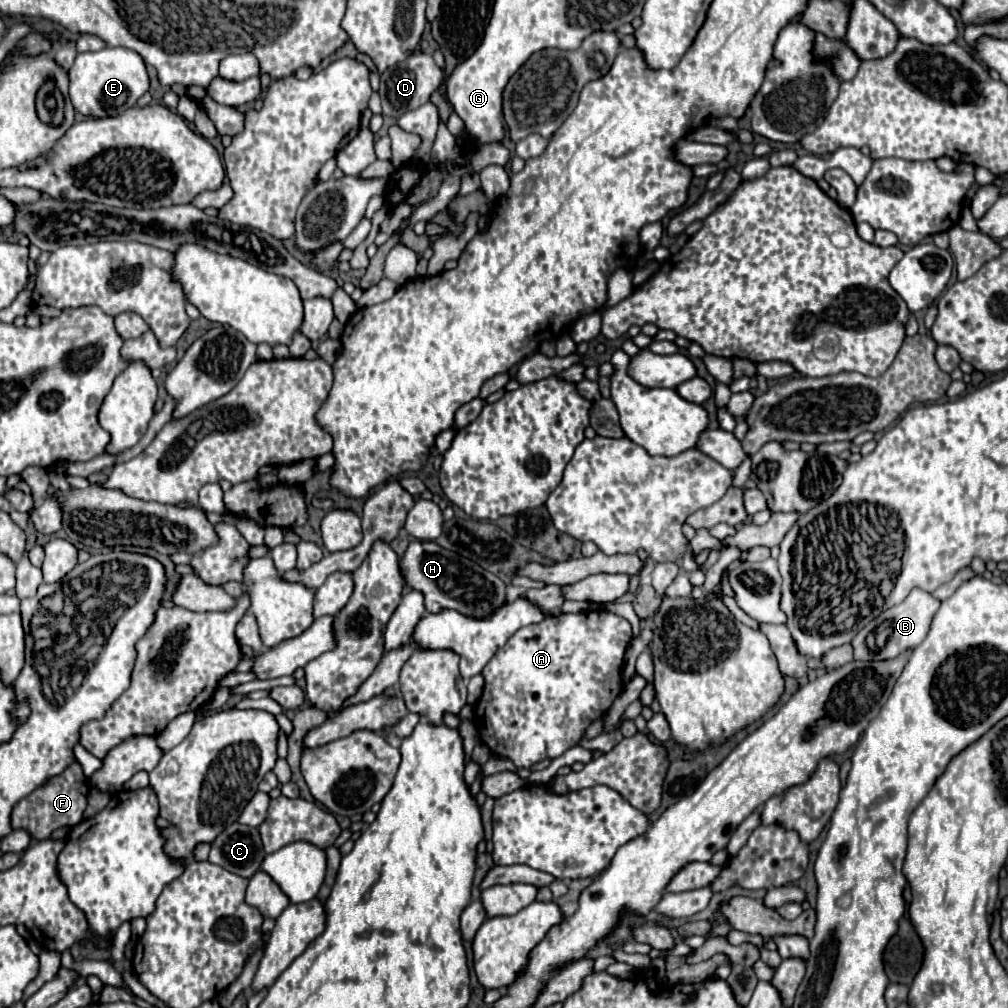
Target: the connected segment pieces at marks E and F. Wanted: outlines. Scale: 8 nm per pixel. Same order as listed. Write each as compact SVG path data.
M122 46L78 54L74 66L68 70L68 76L70 76L70 100L74 108L84 116L94 118L122 114L124 110L132 108L136 100L148 92L150 86L150 78L142 56Z
M72 762L62 774L48 778L40 788L36 788L32 794L22 798L14 810L12 810L12 830L24 828L32 834L36 840L46 840L52 830L60 826L76 826L82 820L82 814L86 810L86 796L88 796L90 784L84 782L82 766L78 762Z

